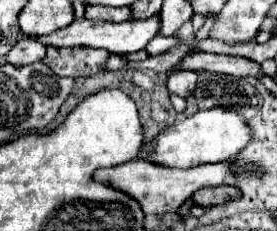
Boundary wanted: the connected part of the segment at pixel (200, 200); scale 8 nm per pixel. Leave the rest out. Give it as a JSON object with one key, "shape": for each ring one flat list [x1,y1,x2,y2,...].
{"shape":[[224,184,224,186,218,186,218,188,202,188,202,190,194,192,192,200,194,200,196,204,208,208,208,206,218,206,218,204,224,204,224,202,228,202,228,200,234,200,234,198,238,198,238,196,242,196,242,194,238,192,236,186]]}

